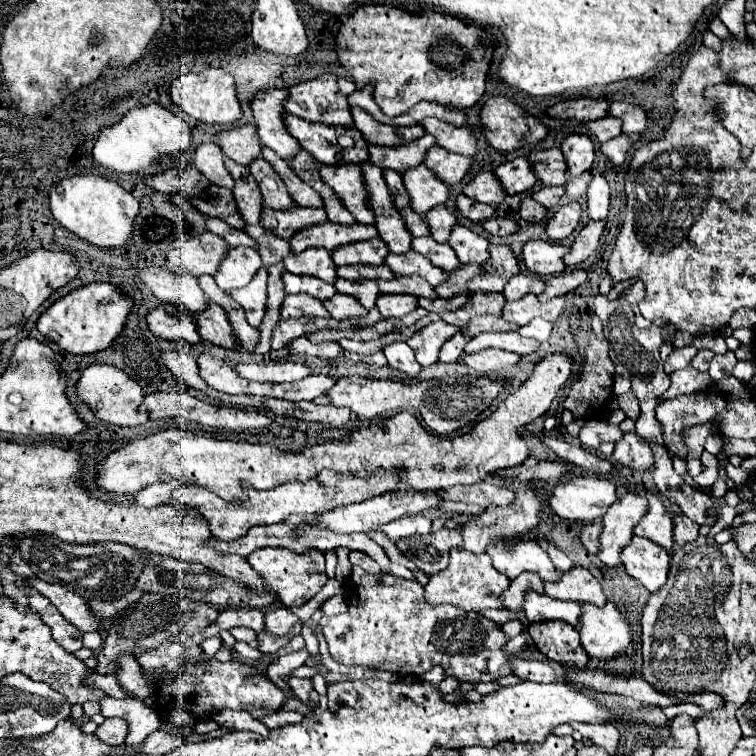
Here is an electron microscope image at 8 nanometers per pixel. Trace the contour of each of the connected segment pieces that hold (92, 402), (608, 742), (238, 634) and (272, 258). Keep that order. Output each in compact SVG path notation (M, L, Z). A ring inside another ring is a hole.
M92 365L92 367L84 369L84 373L80 375L80 379L76 383L76 395L82 403L86 403L94 411L96 419L100 419L104 423L120 425L120 427L134 427L134 425L142 425L148 421L148 413L138 411L142 397L144 397L142 387L116 367Z
M570 723L576 731L582 733L584 739L592 741L594 745L604 747L610 755L616 753L618 741L620 741L620 733L614 725L590 725L590 723Z
M234 627L232 629L232 635L234 635L234 639L236 641L244 641L244 643L248 643L250 647L258 647L258 637L256 637L256 633L252 631L252 629L246 629L246 627Z
M246 225L244 231L256 239L256 245L258 245L258 253L262 257L262 263L264 265L270 265L270 263L280 263L286 255L290 255L290 245L288 241L264 231L262 225Z

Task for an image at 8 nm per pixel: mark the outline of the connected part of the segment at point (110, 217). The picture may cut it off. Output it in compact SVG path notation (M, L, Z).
M82 173L82 175L60 179L56 185L50 187L48 197L50 197L50 211L54 219L68 231L76 233L78 237L108 249L116 249L132 243L132 225L136 221L140 205L118 183L112 183L98 175Z

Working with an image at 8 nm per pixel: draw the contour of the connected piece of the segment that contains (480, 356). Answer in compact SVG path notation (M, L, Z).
M484 349L484 351L472 353L472 355L464 353L462 361L476 371L488 373L488 371L502 371L502 369L514 367L520 361L520 355L508 353L508 351L502 351L502 349Z

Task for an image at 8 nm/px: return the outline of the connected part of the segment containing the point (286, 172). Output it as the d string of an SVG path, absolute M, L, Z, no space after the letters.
M264 147L260 157L264 161L268 161L272 165L272 169L280 175L280 179L286 183L288 195L294 199L296 205L300 205L300 207L322 207L324 205L320 195L316 195L316 191L312 187L308 187L304 181L300 181L300 177L290 169L290 165L284 159L280 159L274 151Z

